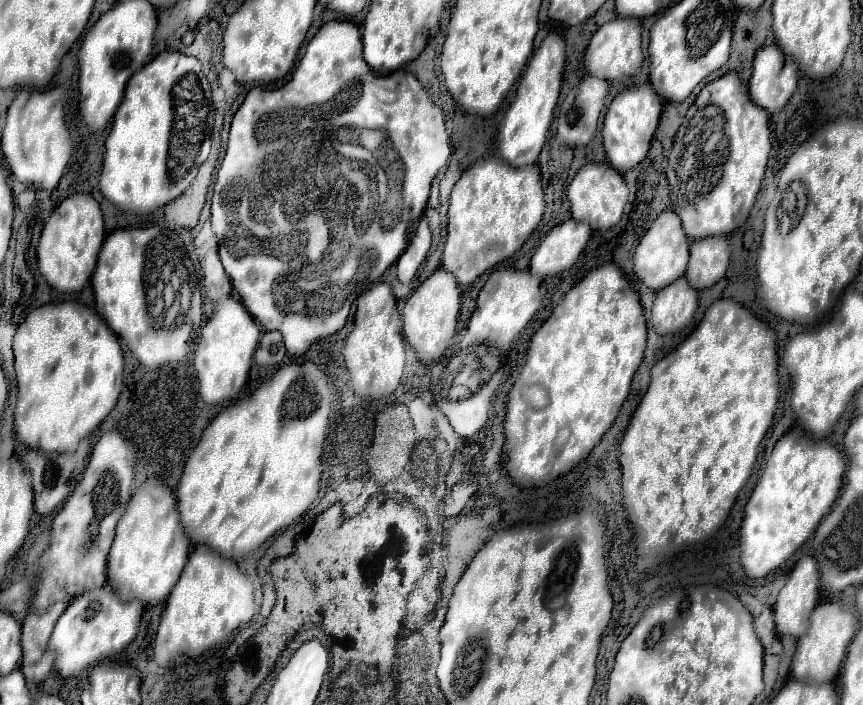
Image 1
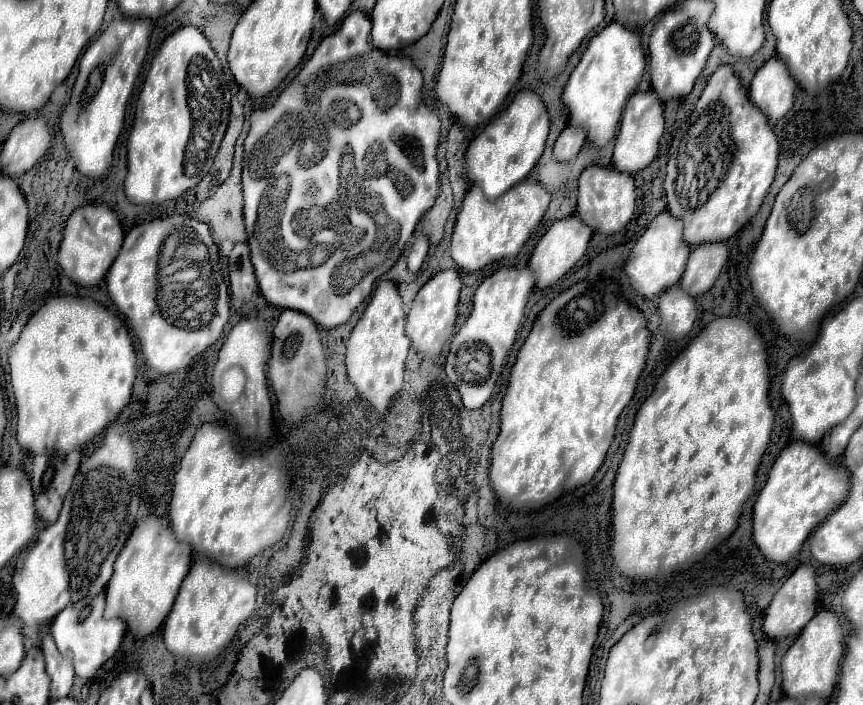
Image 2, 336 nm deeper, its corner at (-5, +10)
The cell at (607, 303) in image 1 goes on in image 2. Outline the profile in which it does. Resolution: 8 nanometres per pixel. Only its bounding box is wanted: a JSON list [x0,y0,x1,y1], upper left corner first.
[489,277,651,509]

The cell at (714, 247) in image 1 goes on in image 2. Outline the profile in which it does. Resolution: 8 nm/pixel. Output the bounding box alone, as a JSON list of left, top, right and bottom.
[679,241,729,297]

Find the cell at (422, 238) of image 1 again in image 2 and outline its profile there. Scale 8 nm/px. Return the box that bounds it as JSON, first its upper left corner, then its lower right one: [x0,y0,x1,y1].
[407,235,429,271]

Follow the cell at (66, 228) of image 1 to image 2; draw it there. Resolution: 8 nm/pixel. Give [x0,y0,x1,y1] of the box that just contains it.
[59,203,123,287]

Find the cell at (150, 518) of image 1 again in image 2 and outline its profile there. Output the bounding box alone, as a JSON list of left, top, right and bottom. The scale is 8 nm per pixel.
[105,515,191,637]

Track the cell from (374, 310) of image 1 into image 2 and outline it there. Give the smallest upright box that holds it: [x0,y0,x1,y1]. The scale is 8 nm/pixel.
[345,281,411,413]

